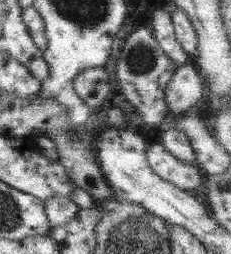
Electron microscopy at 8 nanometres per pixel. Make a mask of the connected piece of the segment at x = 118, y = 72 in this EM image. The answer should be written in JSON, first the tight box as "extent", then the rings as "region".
{"extent":[115,26,177,126],"region":[[[138,26],[127,34],[115,66],[115,78],[119,80],[121,92],[129,104],[133,105],[148,126],[162,126],[161,121],[170,113],[164,96],[177,66],[174,66],[172,60],[160,49],[151,28]]]}

